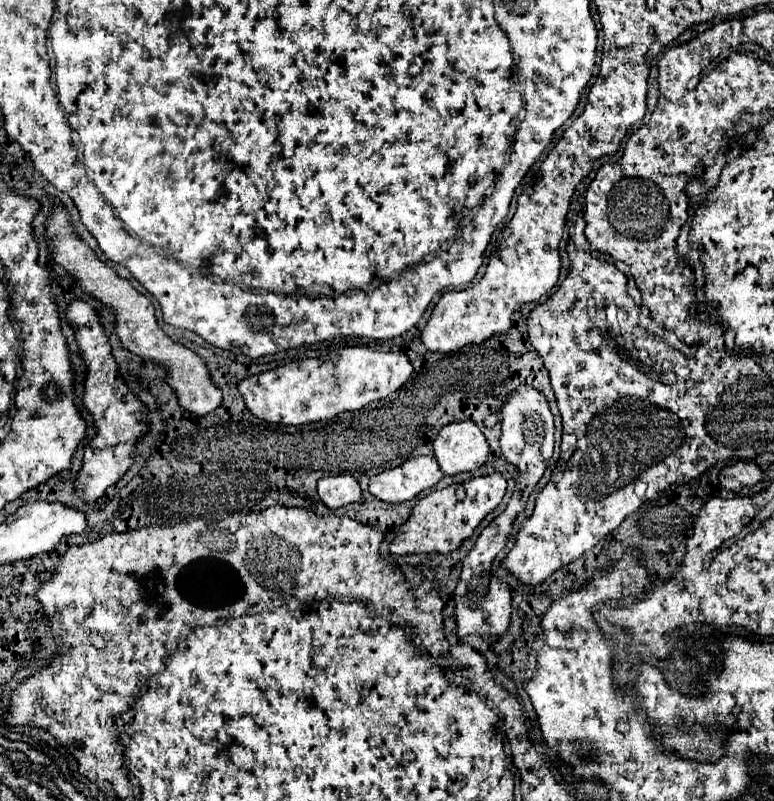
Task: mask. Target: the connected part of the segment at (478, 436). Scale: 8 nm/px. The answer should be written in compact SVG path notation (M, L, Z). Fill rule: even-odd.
M470 420L446 424L434 440L434 456L442 474L472 472L486 462L488 452L484 434Z

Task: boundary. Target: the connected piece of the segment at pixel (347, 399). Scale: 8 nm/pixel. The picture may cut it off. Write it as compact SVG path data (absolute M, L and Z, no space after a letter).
M365 346L344 347L338 356L328 360L308 358L250 376L238 384L238 390L254 416L274 424L298 426L328 420L340 412L360 410L374 400L386 398L396 392L412 372L412 364L402 352L374 352Z

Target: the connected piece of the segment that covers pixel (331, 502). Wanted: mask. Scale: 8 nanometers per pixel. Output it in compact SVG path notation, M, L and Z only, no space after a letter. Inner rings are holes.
M340 474L340 476L318 480L318 496L328 508L334 510L334 508L358 502L362 496L362 490L352 476Z

